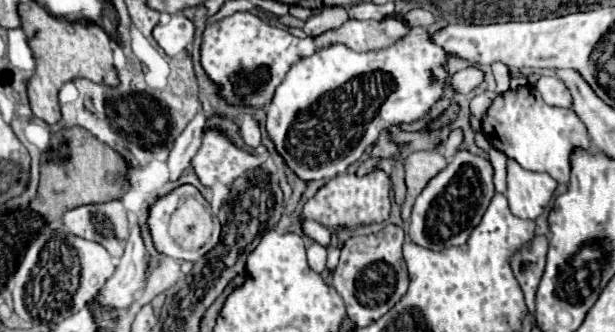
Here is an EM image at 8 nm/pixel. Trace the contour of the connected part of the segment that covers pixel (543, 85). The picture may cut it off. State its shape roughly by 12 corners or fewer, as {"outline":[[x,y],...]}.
{"outline":[[556,77],[534,87],[548,105],[570,107],[572,97]]}

